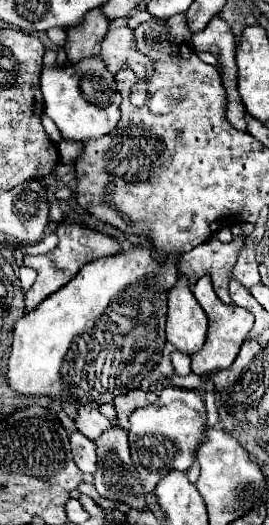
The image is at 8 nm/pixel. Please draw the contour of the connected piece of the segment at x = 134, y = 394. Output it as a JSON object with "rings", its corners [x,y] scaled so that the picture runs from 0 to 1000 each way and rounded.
{"rings":[[[498,741],[498,745],[483,745],[483,749],[461,749],[461,752],[424,756],[424,779],[431,779],[431,787],[439,787],[446,810],[454,810],[461,817],[476,817],[476,813],[483,813],[483,806],[476,806],[483,787],[491,787],[498,779],[513,779],[513,775],[558,771],[572,760],[580,760],[572,749],[558,749],[558,745],[520,745],[520,741]]]}

